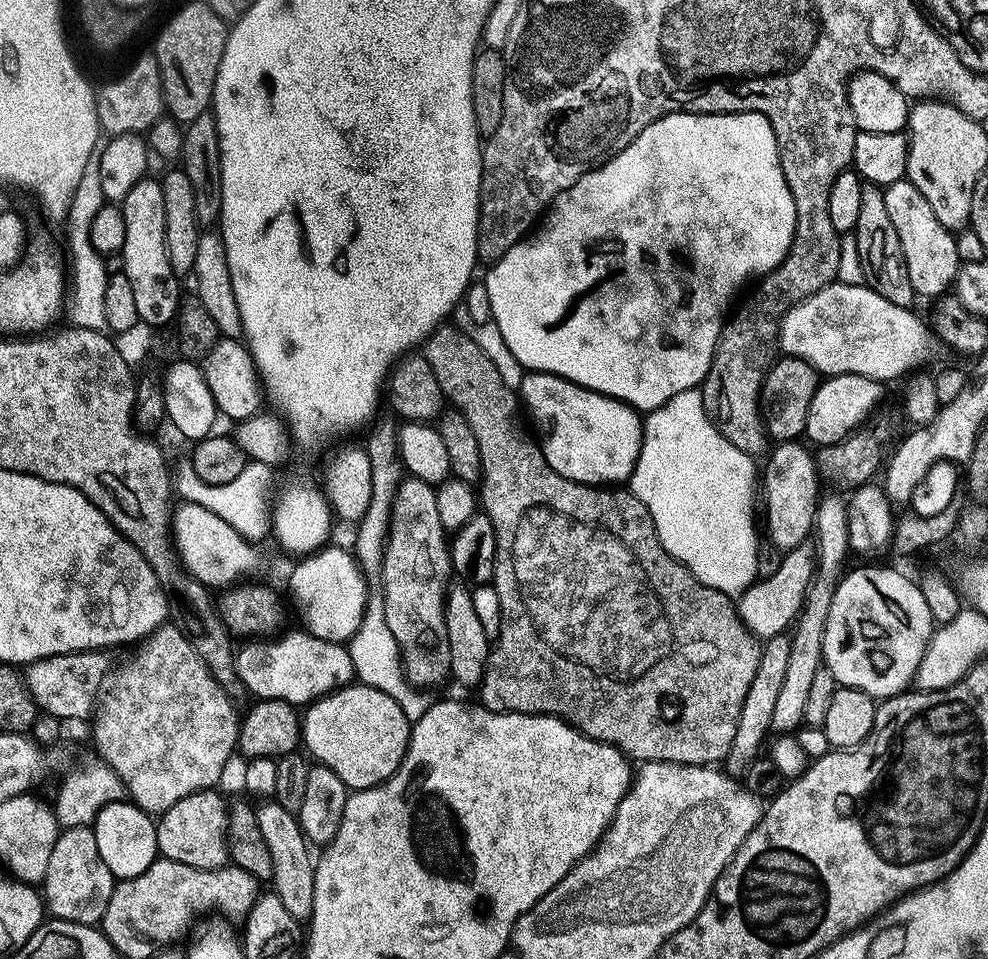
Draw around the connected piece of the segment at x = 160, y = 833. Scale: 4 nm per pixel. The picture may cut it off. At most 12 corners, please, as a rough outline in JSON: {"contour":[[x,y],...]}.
{"contour":[[192,793],[159,815],[156,848],[198,869],[227,865],[228,802]]}

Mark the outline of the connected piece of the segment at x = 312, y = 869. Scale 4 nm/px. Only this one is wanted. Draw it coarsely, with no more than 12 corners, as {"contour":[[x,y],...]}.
{"contour":[[255,809],[270,850],[271,891],[312,919],[316,866],[297,813]]}

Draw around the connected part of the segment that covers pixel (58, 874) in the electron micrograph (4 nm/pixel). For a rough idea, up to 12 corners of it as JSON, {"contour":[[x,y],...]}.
{"contour":[[91,827],[65,828],[42,883],[57,920],[96,926],[117,883]]}

